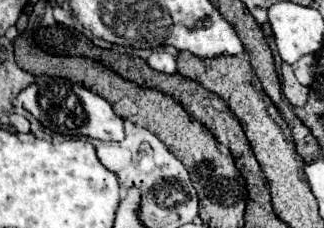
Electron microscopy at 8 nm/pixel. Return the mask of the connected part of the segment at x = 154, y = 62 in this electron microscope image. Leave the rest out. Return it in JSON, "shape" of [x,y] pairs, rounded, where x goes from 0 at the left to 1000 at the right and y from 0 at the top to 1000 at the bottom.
{"shape":[[[485,224],[472,232],[460,259],[454,259],[454,285],[478,311],[497,311],[497,320],[540,320],[546,294],[540,294],[540,250],[515,224]]]}

